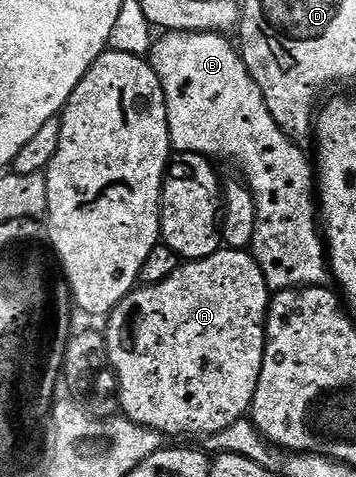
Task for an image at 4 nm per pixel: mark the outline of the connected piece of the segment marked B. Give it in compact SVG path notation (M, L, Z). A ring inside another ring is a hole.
M164 32L159 35L153 41L152 48L150 51L150 61L152 63L152 67L154 68L154 72L158 76L158 80L162 84L162 88L164 89L164 99L166 100L166 108L168 109L168 135L170 136L170 140L172 141L173 151L179 152L181 154L200 154L203 158L209 160L217 160L216 158L221 158L224 162L233 162L234 165L240 169L239 177L242 179L245 186L248 187L248 191L252 193L252 199L254 200L254 204L256 205L256 227L254 228L254 236L252 237L252 244L250 247L250 253L253 258L255 258L256 262L262 268L262 276L266 276L266 284L268 285L269 291L275 292L278 290L299 290L301 286L323 286L325 283L329 281L330 278L330 263L328 261L328 256L326 253L326 243L322 237L322 226L318 221L318 186L314 181L314 166L310 161L309 155L308 158L306 155L300 151L301 147L297 145L297 143L293 142L291 138L288 138L284 132L280 128L278 128L278 124L274 124L274 116L270 116L270 108L266 108L266 100L262 96L262 88L258 88L258 84L255 80L250 76L250 72L246 68L246 64L244 63L244 59L240 57L240 51L237 49L235 45L232 46L227 42L228 38L225 37L223 33L217 32Z

